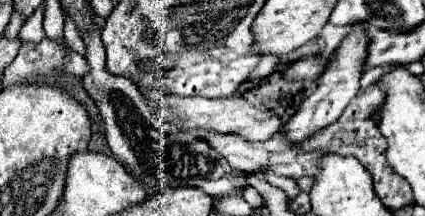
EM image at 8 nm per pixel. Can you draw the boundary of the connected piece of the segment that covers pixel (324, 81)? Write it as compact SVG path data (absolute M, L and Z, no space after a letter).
M350 24L350 32L340 42L340 46L332 52L332 56L326 64L326 70L320 74L314 90L308 90L304 102L298 106L296 114L290 118L290 122L286 126L286 136L290 142L302 142L316 130L338 120L338 116L344 112L348 102L358 94L360 76L364 72L364 56L368 52L368 44L370 44L370 36L368 36L366 28L368 28L366 24Z

